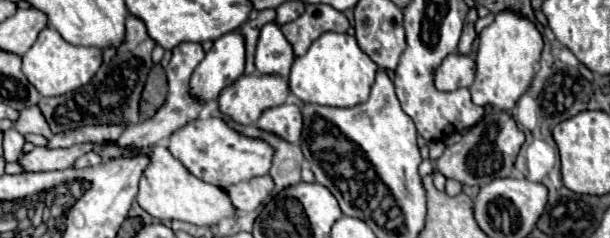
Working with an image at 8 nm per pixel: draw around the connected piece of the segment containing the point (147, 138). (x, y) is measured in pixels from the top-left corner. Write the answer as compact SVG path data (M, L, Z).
M184 42L184 44L176 46L172 50L172 60L170 60L170 64L166 68L166 74L168 74L166 102L160 106L160 110L152 118L140 122L140 124L132 124L132 128L126 128L122 132L122 136L114 144L120 144L120 148L146 148L146 146L152 146L152 144L168 138L172 132L176 132L180 126L184 126L188 120L198 118L198 114L202 110L202 104L188 94L188 80L190 80L194 68L198 66L198 62L202 58L204 58L204 50L202 50L200 44Z

